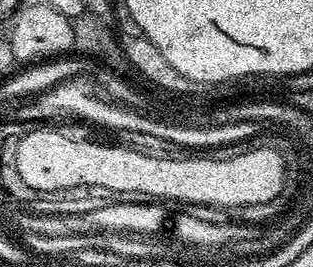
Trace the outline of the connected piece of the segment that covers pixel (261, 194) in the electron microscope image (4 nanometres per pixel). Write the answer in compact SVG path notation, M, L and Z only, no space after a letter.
M35 127L24 132L19 138L17 147L16 171L29 187L41 191L57 191L61 187L81 187L92 185L101 187L108 194L139 195L144 193L147 199L167 201L184 201L187 207L195 204L214 205L219 209L236 211L245 205L274 202L283 189L283 180L287 177L287 169L283 166L284 154L278 149L255 149L243 155L232 155L231 159L213 159L210 155L183 155L187 157L154 157L150 151L133 151L124 145L98 145L95 139L87 142L68 140L61 135L58 127Z

